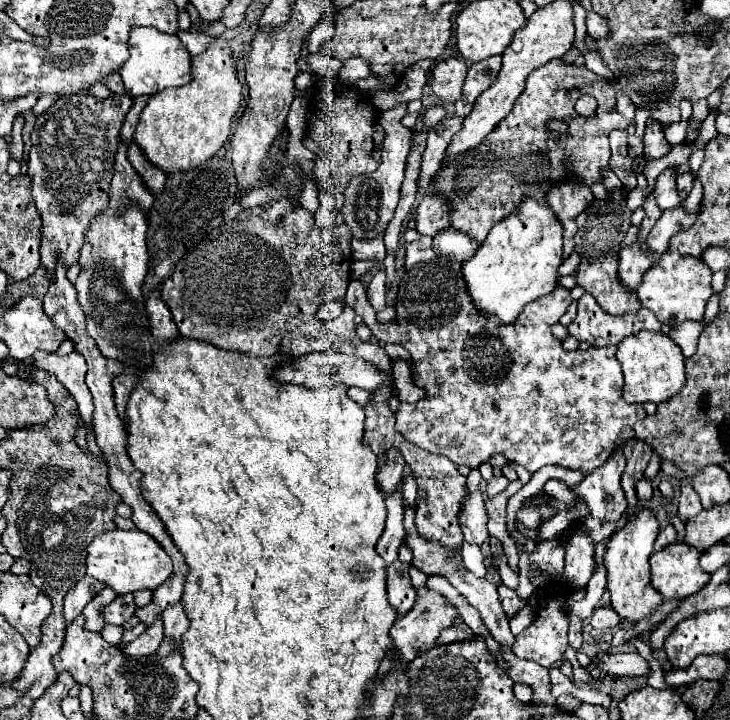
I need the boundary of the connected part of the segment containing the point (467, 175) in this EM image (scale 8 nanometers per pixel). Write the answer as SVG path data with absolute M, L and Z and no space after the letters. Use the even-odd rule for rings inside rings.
M552 60L534 70L528 76L524 92L514 104L516 108L522 106L524 110L510 112L486 136L486 140L480 142L480 146L466 150L450 162L444 162L432 176L428 194L438 194L448 202L452 210L452 228L470 234L478 242L484 242L490 228L520 208L524 198L546 202L544 192L548 192L552 184L560 182L560 176L564 176L564 164L572 164L572 168L580 172L580 180L584 180L588 186L602 182L600 170L608 168L610 160L608 114L582 118L574 110L574 104L582 94L580 88L600 82L602 78L590 72L586 66L568 66L562 60ZM548 116L560 116L560 120L568 124L568 140L552 140L552 136L544 132L544 120L548 120ZM518 156L524 156L524 174L514 174L504 168L502 160L512 160Z

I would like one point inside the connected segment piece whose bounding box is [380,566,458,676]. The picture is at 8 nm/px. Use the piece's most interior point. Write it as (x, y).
(418, 631)

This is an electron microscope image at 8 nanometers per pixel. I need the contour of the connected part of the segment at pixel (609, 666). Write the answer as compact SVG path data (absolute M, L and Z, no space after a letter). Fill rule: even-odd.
M600 654L592 666L612 676L648 676L648 664L640 654Z

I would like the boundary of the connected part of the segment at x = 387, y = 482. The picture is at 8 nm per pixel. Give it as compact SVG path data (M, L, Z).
M388 452L388 462L376 472L376 482L380 490L386 496L390 496L400 488L402 476L404 476L404 458L400 456L400 452Z

